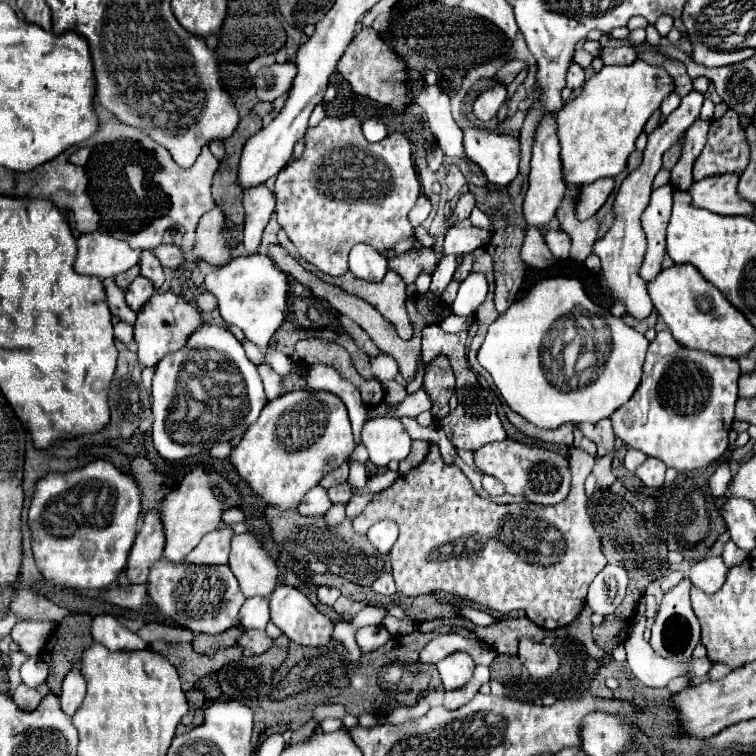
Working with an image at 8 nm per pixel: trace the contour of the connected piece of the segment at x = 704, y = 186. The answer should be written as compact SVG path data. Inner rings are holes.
M735 172L693 182L693 188L689 190L693 204L715 214L749 216L753 214L755 206L737 194L737 182L739 176Z

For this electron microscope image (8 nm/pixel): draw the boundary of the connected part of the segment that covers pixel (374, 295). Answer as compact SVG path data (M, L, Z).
M279 230L277 232L277 242L279 242L279 246L283 246L291 256L295 256L307 270L311 270L311 272L315 272L321 280L325 280L325 282L329 282L329 284L335 284L335 286L339 286L339 288L343 288L345 292L349 292L349 294L353 294L353 296L357 296L357 298L363 298L365 302L369 302L373 308L377 308L395 328L397 328L397 334L403 338L403 340L409 340L411 336L413 336L413 326L411 326L411 320L409 320L409 316L407 316L407 310L405 310L405 300L407 300L407 294L405 294L405 282L403 282L403 278L397 274L397 272L393 272L393 270L389 270L387 272L387 276L385 276L385 280L383 282L363 282L363 280L359 280L359 278L355 278L351 272L347 272L345 276L339 276L339 278L333 278L333 276L327 276L327 274L323 274L323 272L319 272L315 266L311 266L311 264L307 264L301 256L299 256L299 252L297 252L297 248L289 242L289 238L287 238L287 234L283 232L283 230Z

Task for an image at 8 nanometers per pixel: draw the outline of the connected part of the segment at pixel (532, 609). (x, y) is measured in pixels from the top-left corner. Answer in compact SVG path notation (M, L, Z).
M431 444L425 460L419 466L399 476L387 490L373 496L361 516L354 518L353 528L365 535L375 522L383 518L391 518L399 524L399 538L391 548L397 592L407 596L447 592L503 614L525 610L527 618L537 626L555 630L571 624L579 616L585 606L589 584L607 564L607 558L601 552L599 536L595 534L587 514L587 496L583 490L583 482L593 470L593 462L595 456L587 454L585 450L577 446L569 448L571 490L559 504L495 504L481 498L461 468L457 464L445 464L439 454L439 446Z

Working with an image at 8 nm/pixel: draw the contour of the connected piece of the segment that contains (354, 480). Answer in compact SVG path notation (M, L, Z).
M349 458L349 480L347 480L351 486L355 488L363 488L365 482L367 482L367 470L365 470L365 464L361 462L355 462Z

